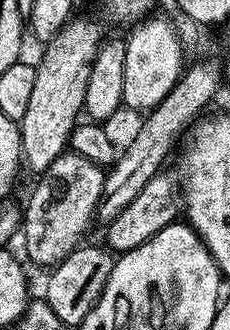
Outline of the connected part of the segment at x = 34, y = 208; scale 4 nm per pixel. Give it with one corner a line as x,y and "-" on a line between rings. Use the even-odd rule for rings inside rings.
71,151
63,152
41,174
30,199
24,203
22,238
29,259
45,269
57,266
81,244
82,235
93,224
97,206
102,199
105,170

